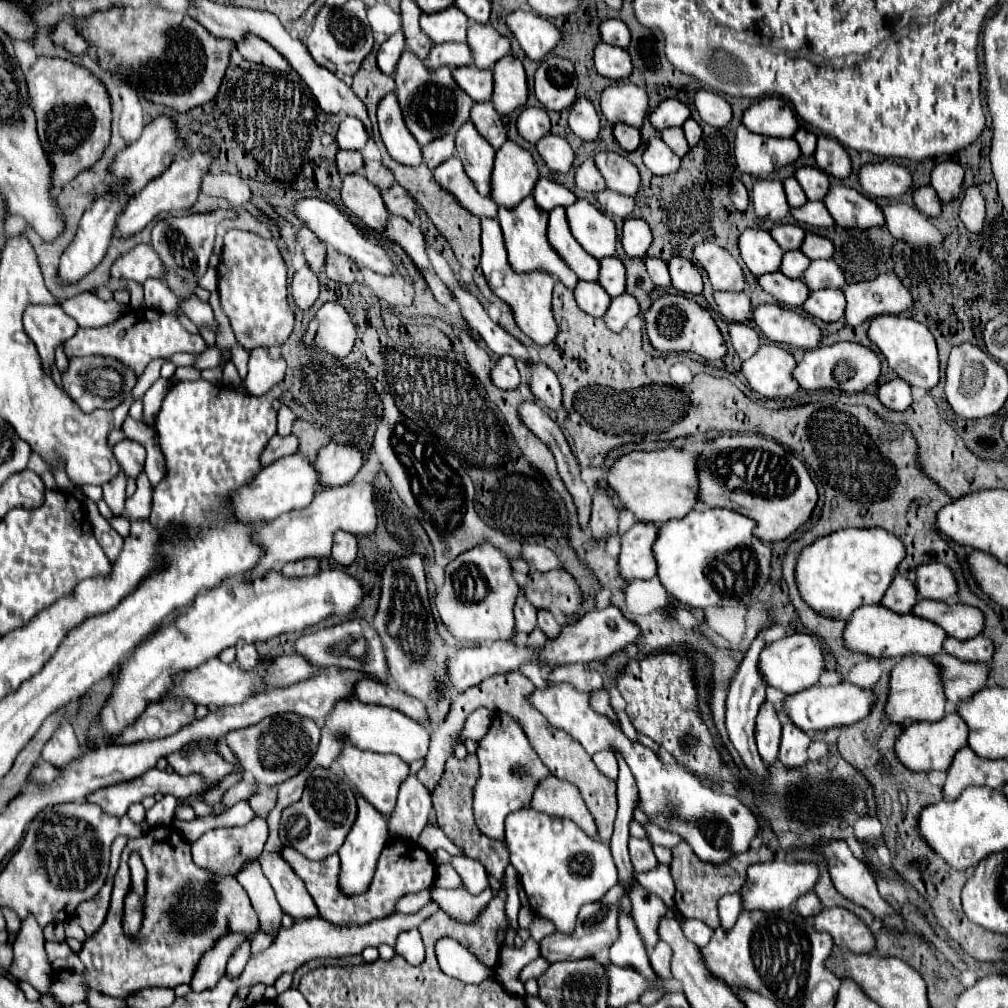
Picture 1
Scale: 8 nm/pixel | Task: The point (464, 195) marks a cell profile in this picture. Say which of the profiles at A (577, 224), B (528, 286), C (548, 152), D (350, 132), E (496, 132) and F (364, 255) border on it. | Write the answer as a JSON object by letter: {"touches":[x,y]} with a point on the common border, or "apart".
{"A":"apart","B":{"touches":[488,217]},"C":"apart","D":"apart","E":"apart","F":"apart"}

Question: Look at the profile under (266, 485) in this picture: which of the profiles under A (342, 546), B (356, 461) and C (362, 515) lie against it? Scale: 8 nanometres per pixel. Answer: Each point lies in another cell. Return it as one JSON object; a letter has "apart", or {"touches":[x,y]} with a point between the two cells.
{"A":"apart","B":{"touches":[319,473]},"C":{"touches":[294,509]}}

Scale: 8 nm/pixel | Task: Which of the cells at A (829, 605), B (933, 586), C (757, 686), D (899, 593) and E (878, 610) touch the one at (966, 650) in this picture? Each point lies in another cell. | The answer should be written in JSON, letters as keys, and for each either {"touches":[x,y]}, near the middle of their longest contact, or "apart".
{"A":"apart","B":"apart","C":"apart","D":"apart","E":{"touches":[943,643]}}

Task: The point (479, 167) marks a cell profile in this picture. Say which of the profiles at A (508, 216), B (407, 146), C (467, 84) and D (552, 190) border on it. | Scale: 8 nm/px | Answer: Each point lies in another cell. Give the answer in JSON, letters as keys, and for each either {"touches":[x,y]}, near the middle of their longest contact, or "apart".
{"A":"apart","B":"apart","C":"apart","D":"apart"}

